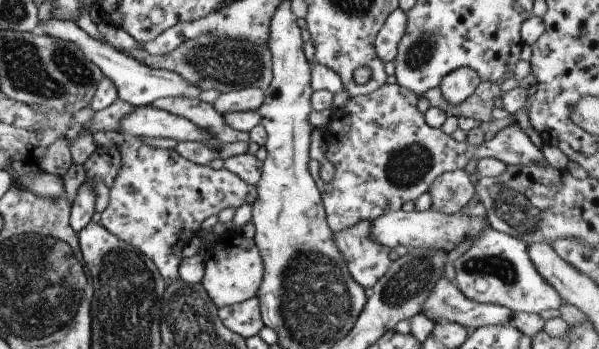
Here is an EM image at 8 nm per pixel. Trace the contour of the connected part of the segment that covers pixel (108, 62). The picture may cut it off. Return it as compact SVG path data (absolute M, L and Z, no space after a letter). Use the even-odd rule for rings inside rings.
M51 18L49 21L39 21L38 32L41 32L53 39L61 41L71 41L81 49L81 53L101 69L103 75L110 79L117 89L118 98L133 106L149 105L159 98L198 98L201 89L195 85L189 85L181 75L166 69L151 68L139 60L125 55L123 52L111 47L105 42L94 39L89 36L83 29L79 28L74 21L61 21L60 19Z

